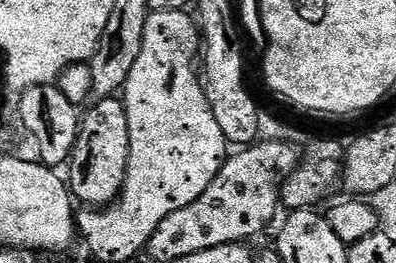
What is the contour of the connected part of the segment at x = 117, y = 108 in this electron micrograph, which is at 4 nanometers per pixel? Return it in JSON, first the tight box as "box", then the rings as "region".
{"box":[67,97,129,209],"region":[[[101,97],[89,112],[82,114],[77,128],[77,140],[67,164],[69,194],[78,204],[89,209],[109,206],[120,194],[125,183],[129,156],[129,130],[125,104],[117,97]]]}

